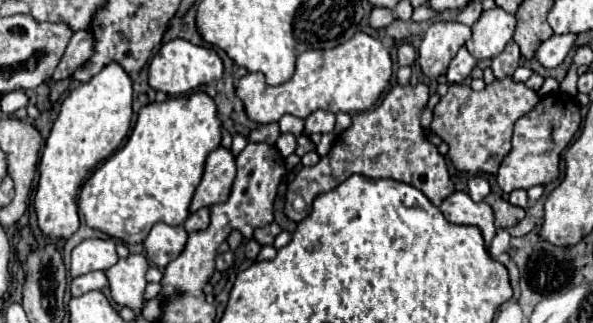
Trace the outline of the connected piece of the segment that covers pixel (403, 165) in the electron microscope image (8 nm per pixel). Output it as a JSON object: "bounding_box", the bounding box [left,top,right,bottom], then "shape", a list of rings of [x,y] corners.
{"bounding_box":[285,83,455,223],"shape":[[[397,83],[387,91],[387,95],[377,107],[351,115],[353,125],[337,137],[331,151],[325,157],[321,157],[317,165],[303,167],[297,173],[297,177],[289,183],[285,215],[299,223],[303,219],[303,211],[293,209],[293,199],[297,195],[305,199],[309,209],[311,201],[317,195],[335,189],[353,173],[373,177],[373,179],[395,179],[401,183],[409,183],[419,191],[423,191],[427,199],[439,207],[439,203],[447,195],[451,195],[455,187],[449,177],[443,155],[437,151],[435,145],[427,141],[425,131],[421,129],[419,123],[421,109],[427,105],[427,99],[429,99],[429,87],[425,83],[419,83],[417,87]]]}

